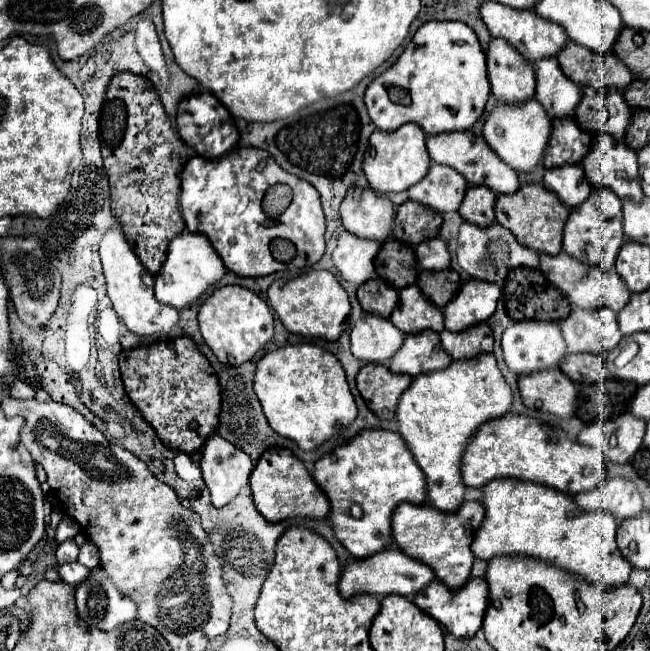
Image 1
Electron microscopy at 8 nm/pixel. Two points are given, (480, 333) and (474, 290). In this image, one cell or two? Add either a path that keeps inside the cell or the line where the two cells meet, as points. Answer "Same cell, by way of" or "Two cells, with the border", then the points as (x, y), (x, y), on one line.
Two cells, with the border (445, 328), (458, 332), (463, 331), (464, 329), (468, 329), (468, 327), (476, 325), (476, 323), (487, 321)

